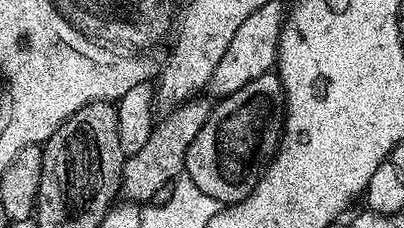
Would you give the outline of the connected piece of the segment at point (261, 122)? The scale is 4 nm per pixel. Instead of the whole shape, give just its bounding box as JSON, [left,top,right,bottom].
[184,71,284,206]

